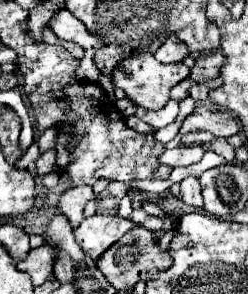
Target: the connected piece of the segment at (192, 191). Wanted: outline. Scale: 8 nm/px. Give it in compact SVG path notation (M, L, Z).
M188 177L188 179L184 179L184 181L180 183L180 187L182 187L182 199L184 199L184 203L186 203L186 205L196 207L196 209L202 209L202 207L204 207L198 179Z

